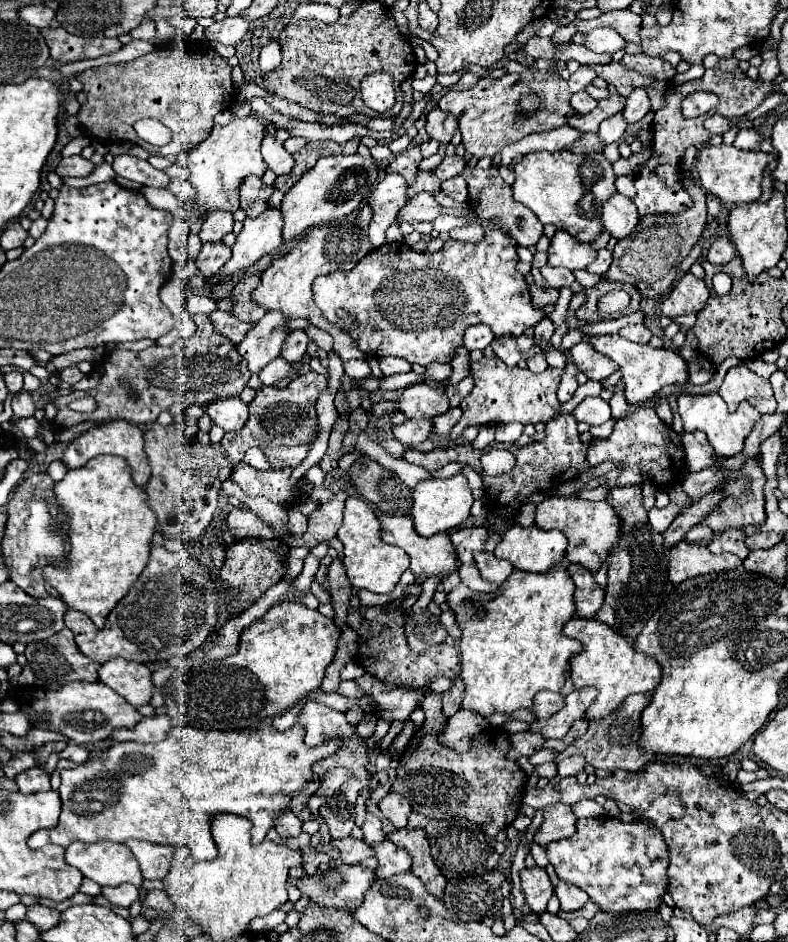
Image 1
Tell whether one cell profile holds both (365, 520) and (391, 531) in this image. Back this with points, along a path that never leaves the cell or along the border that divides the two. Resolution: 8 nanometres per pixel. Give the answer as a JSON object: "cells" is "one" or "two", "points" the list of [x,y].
{"cells":"two","points":[[377,513],[377,518],[381,523],[380,537],[384,540],[384,543],[397,545],[408,554],[410,558],[409,568]]}

